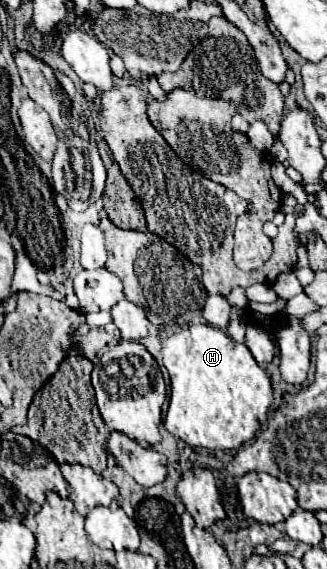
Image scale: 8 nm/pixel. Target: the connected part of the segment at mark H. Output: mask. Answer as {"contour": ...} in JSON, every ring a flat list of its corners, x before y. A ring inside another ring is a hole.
{"contour":[[190,325,180,333,174,333,162,343,164,367,170,373,170,407,166,413,164,427,190,447,204,449,238,449,242,443,254,437,260,425,268,417,268,409,274,403,272,385,266,371,254,361,252,353,244,343,236,343,224,331,212,325]]}

